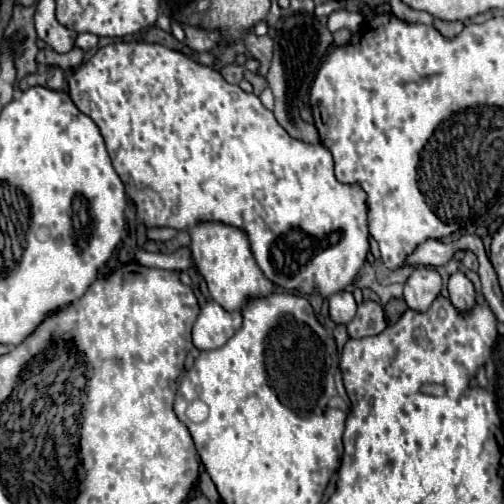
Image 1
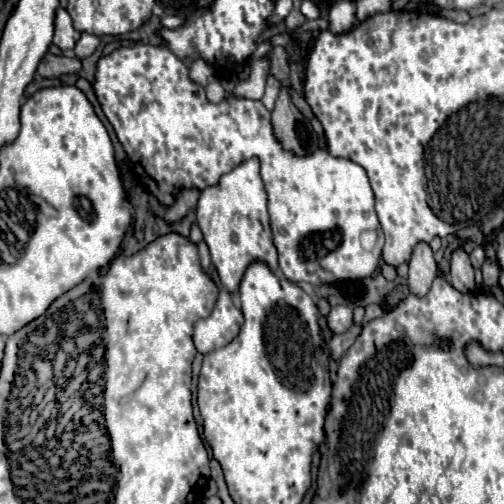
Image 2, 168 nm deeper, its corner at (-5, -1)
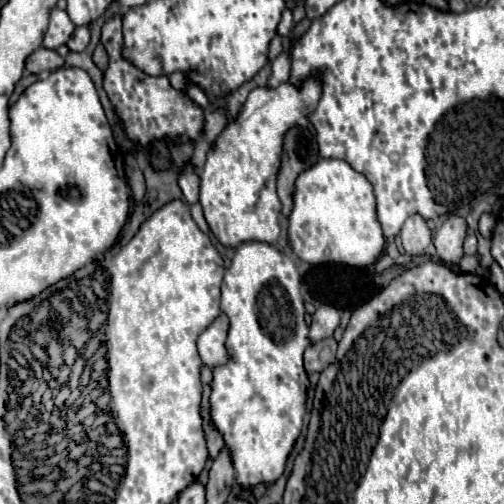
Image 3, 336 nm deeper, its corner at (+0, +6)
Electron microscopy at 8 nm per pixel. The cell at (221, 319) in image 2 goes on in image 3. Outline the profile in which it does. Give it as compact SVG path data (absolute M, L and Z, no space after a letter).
M221 313L197 339L199 357L209 369L215 369L215 365L223 365L223 361L227 361L227 331L229 321L227 315Z

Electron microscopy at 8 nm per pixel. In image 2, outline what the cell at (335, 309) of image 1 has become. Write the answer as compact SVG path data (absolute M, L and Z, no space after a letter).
M332 306L328 314L328 326L334 334L342 334L352 326L352 308L350 306Z

